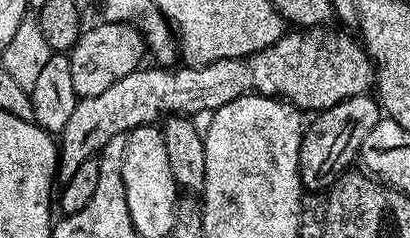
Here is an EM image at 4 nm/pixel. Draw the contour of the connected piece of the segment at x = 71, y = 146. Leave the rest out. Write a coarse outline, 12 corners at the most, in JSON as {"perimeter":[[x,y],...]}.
{"perimeter":[[294,28],[247,58],[139,68],[79,98],[59,183],[163,116],[266,94],[321,112],[367,93],[357,37]]}

